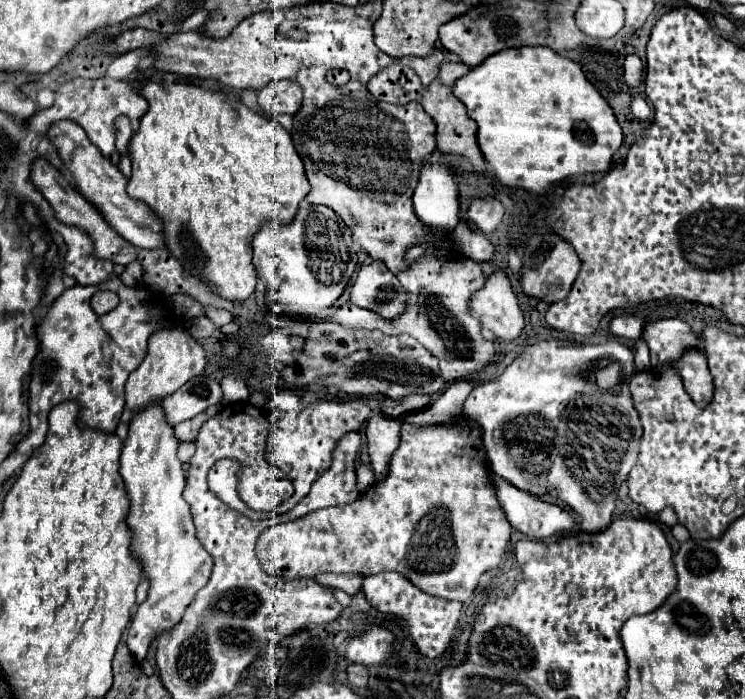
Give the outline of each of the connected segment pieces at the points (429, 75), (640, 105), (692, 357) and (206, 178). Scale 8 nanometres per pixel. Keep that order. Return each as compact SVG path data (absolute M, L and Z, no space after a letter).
M433 51L433 55L429 59L413 59L413 57L403 57L401 63L417 69L419 79L423 79L423 87L429 87L429 83L437 77L439 73L439 65L443 63L445 53L443 51Z
M635 97L635 99L631 101L631 113L633 113L633 117L635 117L635 119L645 121L645 119L651 115L651 107L647 105L647 101L645 101L645 99Z
M691 351L683 355L679 359L677 371L691 401L695 401L695 405L699 405L701 409L707 407L713 399L713 377L709 373L705 353Z
M149 81L143 89L141 95L149 101L149 111L141 117L139 129L133 135L133 139L129 141L129 153L131 153L131 161L133 161L133 175L129 179L127 185L127 195L143 201L163 223L163 233L165 233L165 247L167 251L183 265L183 269L197 277L199 281L203 281L209 289L213 289L219 297L227 299L227 301L245 301L257 285L257 273L255 273L255 265L251 261L253 251L251 251L251 241L253 235L263 227L263 223L273 221L277 227L283 227L287 223L291 223L291 219L295 219L299 203L305 199L305 195L309 193L309 181L305 177L305 169L303 169L303 161L297 155L291 135L275 121L269 121L261 115L257 115L255 111L251 111L249 107L245 107L241 101L231 101L225 95L217 93L217 91L209 91L209 89L201 89L195 85L183 85L183 83L155 83Z

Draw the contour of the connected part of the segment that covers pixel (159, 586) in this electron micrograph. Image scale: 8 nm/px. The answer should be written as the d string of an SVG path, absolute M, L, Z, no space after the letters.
M157 403L145 407L131 419L129 437L121 451L119 473L129 497L127 523L133 535L131 555L141 563L143 577L149 581L147 599L137 607L127 633L127 647L137 661L147 657L149 645L159 633L173 629L181 621L195 593L207 583L213 567L211 555L195 537L193 517L181 495L185 475L177 459L177 445L173 427L165 423L165 413Z

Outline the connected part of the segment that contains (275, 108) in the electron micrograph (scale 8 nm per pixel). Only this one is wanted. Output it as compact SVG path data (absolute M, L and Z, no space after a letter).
M273 81L259 91L259 105L267 113L295 115L301 109L303 91L295 81Z

